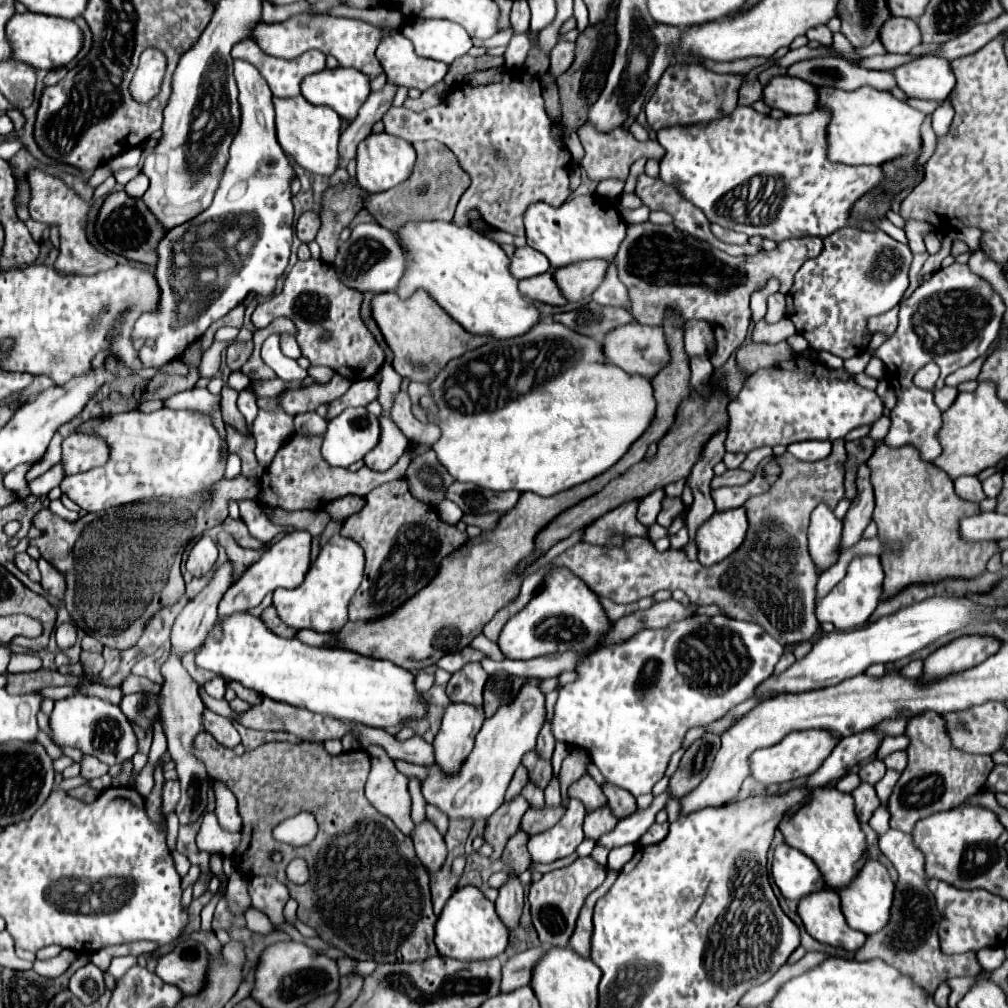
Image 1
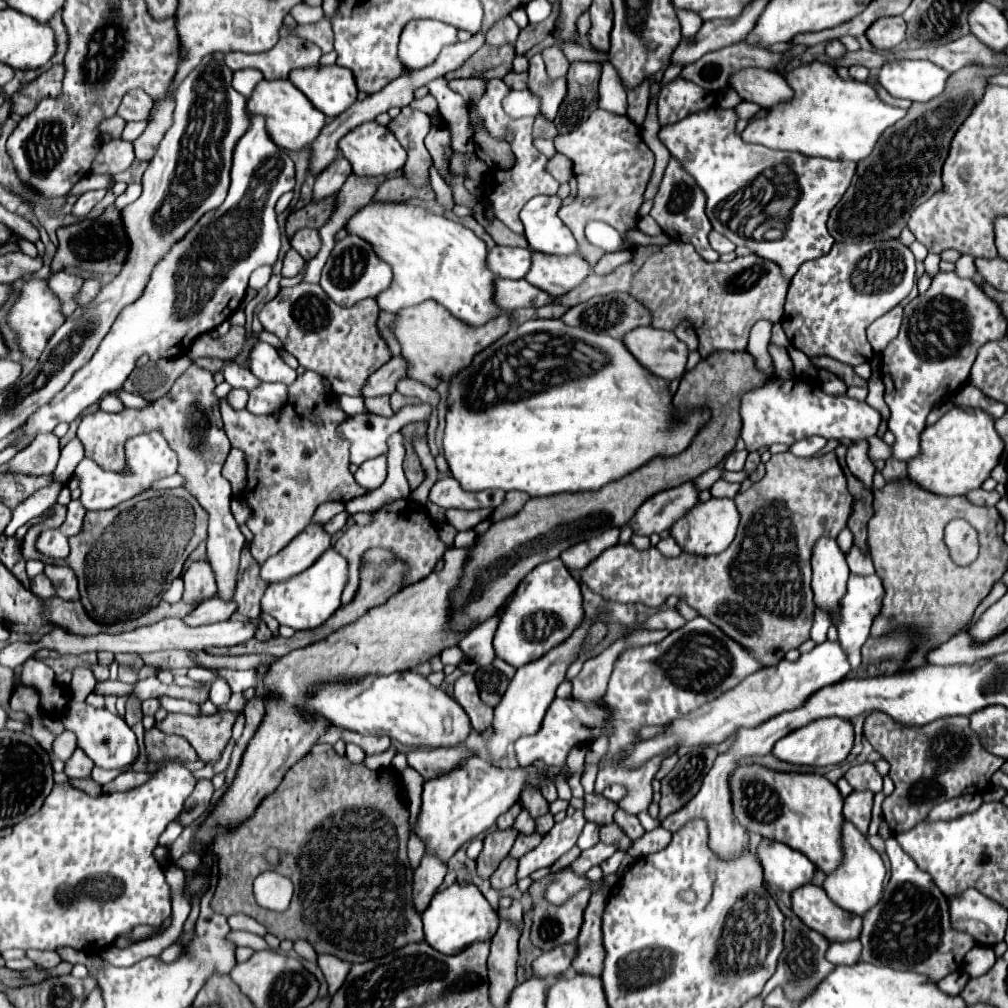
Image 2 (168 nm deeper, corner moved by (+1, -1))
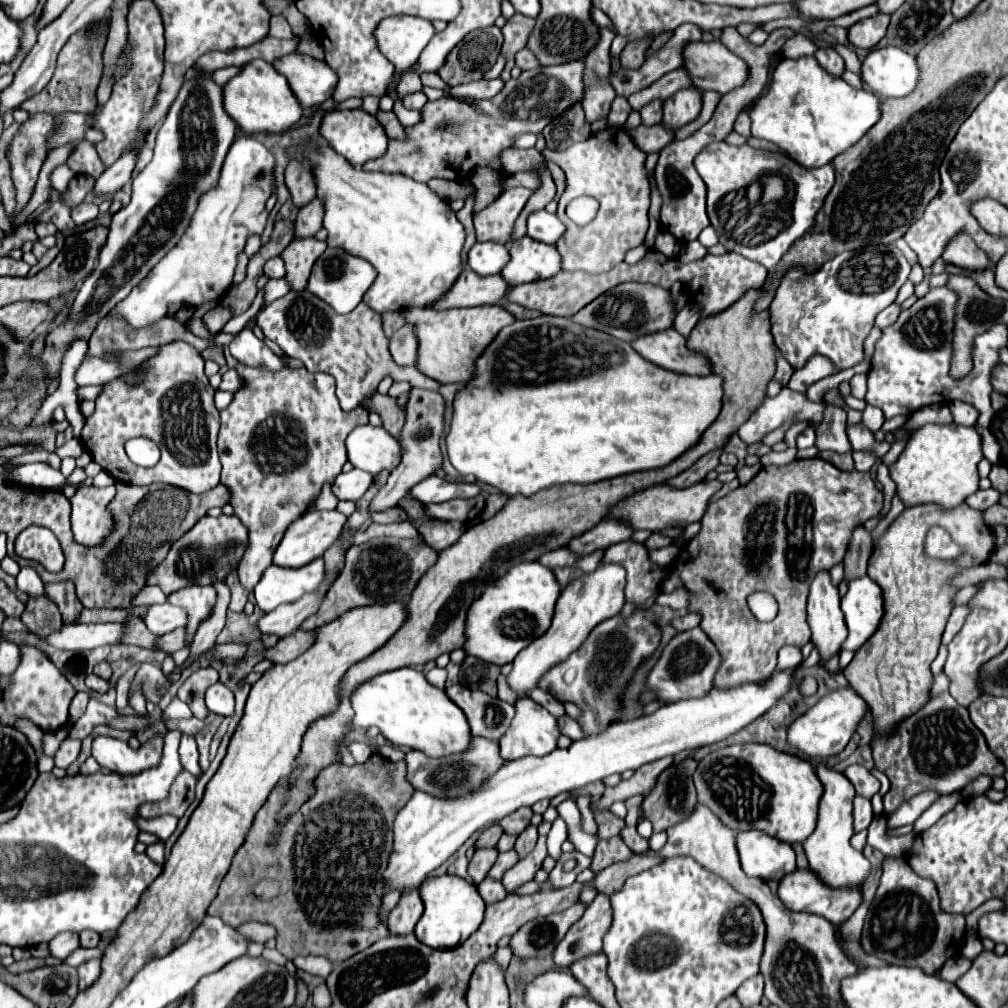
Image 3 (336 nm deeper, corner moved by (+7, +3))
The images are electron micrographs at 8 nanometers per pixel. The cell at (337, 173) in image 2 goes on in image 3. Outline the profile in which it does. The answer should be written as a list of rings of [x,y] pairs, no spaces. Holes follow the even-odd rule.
[[[314,197],[310,203],[302,205],[296,217],[296,237],[312,237],[322,227],[324,201]]]

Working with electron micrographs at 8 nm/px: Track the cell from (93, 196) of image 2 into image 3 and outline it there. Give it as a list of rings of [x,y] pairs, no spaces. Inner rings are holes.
[[[82,201],[82,203],[70,207],[70,215],[72,215],[72,219],[74,219],[78,225],[82,225],[82,223],[86,223],[86,221],[96,219],[96,215],[98,215],[98,205],[96,205],[96,203],[86,203],[86,201]]]

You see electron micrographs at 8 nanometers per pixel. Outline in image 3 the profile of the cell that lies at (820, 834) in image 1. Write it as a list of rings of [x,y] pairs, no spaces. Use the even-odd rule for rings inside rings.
[[[760,743],[712,751],[698,763],[694,785],[700,803],[710,807],[726,827],[732,827],[734,831],[760,829],[784,843],[804,843],[812,835],[824,791],[808,761]]]

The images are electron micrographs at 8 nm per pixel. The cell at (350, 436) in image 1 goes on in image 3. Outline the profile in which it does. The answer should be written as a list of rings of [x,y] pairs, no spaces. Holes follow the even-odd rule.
[[[370,423],[356,427],[346,439],[346,449],[348,461],[372,475],[384,467],[400,465],[400,445],[384,427],[372,427]]]

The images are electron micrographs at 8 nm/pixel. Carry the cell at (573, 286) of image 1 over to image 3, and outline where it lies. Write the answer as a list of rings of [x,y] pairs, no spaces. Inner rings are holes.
[[[522,237],[510,245],[510,263],[502,275],[512,285],[550,279],[562,271],[562,257],[556,247]]]

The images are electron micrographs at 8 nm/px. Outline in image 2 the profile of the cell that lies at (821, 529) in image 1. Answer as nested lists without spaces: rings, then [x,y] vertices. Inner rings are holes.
[[[822,537],[814,545],[812,553],[812,591],[814,591],[814,603],[822,611],[830,615],[834,621],[834,607],[838,607],[838,601],[842,601],[842,595],[846,595],[846,581],[848,581],[848,565],[846,559],[836,545],[836,539]]]

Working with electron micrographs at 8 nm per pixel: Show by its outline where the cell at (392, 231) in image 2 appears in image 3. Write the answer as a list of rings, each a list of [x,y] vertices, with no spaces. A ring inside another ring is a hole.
[[[324,141],[306,147],[292,149],[294,155],[308,155],[314,161],[314,175],[320,199],[324,199],[324,229],[328,231],[326,243],[330,247],[344,247],[356,257],[366,259],[378,271],[376,281],[364,295],[364,303],[376,313],[402,311],[404,307],[430,307],[440,301],[454,285],[454,281],[464,271],[462,247],[464,247],[464,227],[456,219],[456,213],[446,201],[442,201],[428,185],[408,179],[406,175],[388,175],[360,171],[352,167],[344,157],[336,155],[332,147]]]

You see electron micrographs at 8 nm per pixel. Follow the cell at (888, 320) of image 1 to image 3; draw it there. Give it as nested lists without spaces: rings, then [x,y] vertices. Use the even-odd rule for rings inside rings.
[[[892,303],[890,307],[886,307],[884,311],[880,311],[880,313],[876,315],[876,319],[874,319],[874,327],[884,329],[884,327],[892,325],[892,323],[896,321],[898,313],[900,313],[900,305],[898,305],[898,303]]]

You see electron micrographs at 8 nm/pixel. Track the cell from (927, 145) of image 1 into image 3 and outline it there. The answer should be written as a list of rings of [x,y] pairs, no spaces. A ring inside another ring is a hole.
[[[894,45],[872,49],[862,61],[862,79],[880,99],[906,97],[920,81],[918,59]]]

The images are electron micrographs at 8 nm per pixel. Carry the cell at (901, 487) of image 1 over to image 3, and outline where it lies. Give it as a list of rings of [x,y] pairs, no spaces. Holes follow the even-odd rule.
[[[930,503],[906,507],[878,539],[878,547],[868,563],[868,577],[884,591],[884,617],[876,633],[856,649],[852,663],[844,669],[850,685],[870,705],[876,731],[892,731],[904,715],[912,715],[912,711],[928,703],[928,683],[932,683],[930,663],[938,655],[942,633],[958,593],[952,579],[964,571],[956,559],[942,561],[924,553],[924,539],[932,525],[946,527],[958,545],[962,545],[962,555],[972,557],[978,565],[986,563],[996,549],[996,537],[984,521],[982,511],[966,503],[954,509]]]

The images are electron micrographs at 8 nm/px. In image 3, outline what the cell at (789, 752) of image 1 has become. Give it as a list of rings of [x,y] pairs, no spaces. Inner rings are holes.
[[[854,689],[834,691],[826,695],[822,701],[818,701],[814,707],[810,707],[802,717],[798,717],[788,727],[788,743],[808,757],[824,759],[824,757],[838,755],[848,745],[864,711],[866,711],[866,703]]]

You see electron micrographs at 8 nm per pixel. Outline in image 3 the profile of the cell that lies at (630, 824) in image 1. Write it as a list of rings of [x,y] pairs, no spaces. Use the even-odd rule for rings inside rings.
[[[572,851],[572,853],[562,853],[562,857],[558,859],[556,867],[550,871],[550,883],[558,889],[568,887],[576,881],[576,875],[584,869],[588,869],[592,863],[592,857],[582,855],[580,851]]]

